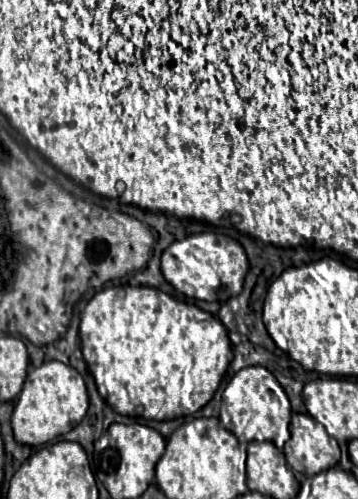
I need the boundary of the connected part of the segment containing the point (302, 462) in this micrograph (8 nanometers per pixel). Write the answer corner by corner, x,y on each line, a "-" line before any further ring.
293,413
289,431
290,439
283,452
293,471
313,477
317,471
337,465
337,451
331,447
331,437
311,415

